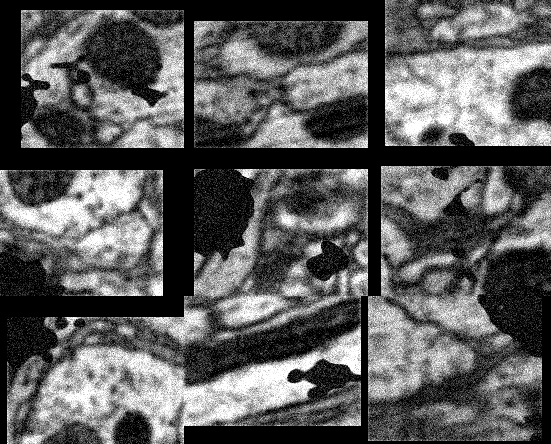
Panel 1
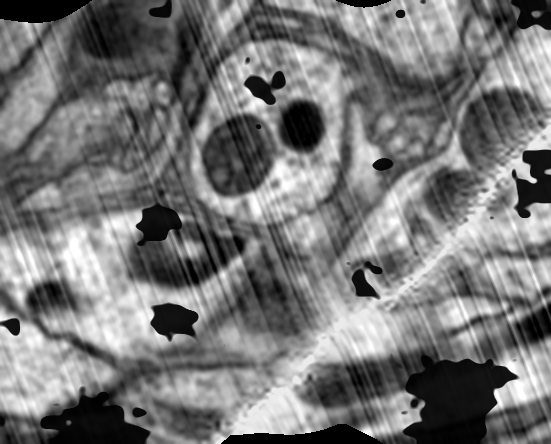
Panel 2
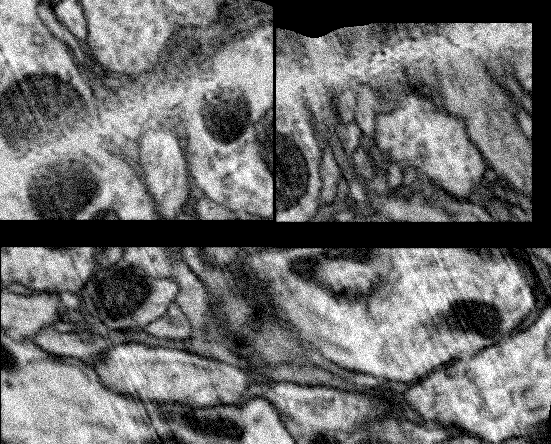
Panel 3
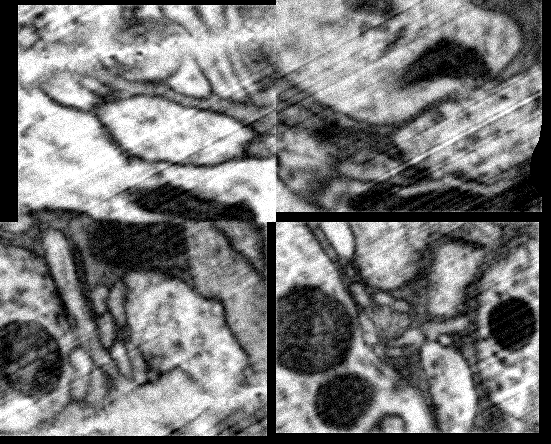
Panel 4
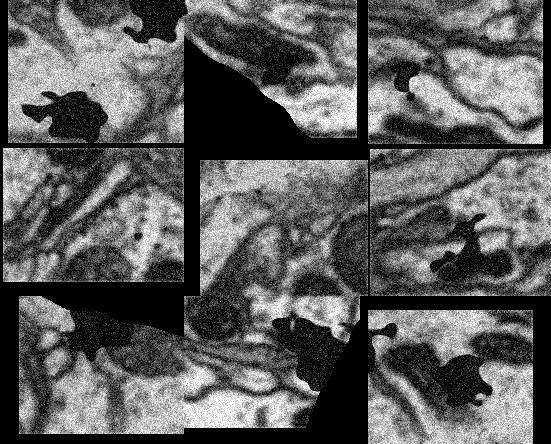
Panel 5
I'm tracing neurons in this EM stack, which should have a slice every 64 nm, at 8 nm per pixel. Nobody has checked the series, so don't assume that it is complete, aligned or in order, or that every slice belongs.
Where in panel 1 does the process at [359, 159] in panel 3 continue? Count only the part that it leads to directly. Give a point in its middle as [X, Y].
[360, 281]

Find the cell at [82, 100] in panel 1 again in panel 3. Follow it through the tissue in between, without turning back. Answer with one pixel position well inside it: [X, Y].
[110, 255]

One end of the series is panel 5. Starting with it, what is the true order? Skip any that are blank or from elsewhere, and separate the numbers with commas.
5, 4, 3, 2, 1

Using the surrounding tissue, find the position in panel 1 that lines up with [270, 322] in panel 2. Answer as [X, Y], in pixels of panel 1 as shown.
[287, 36]

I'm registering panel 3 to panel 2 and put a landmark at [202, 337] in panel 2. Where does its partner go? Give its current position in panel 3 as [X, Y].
[329, 355]

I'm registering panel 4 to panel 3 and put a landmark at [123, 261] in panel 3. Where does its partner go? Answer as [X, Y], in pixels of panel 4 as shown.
[160, 17]

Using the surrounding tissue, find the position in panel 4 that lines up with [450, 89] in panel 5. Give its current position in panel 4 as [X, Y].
[210, 162]

